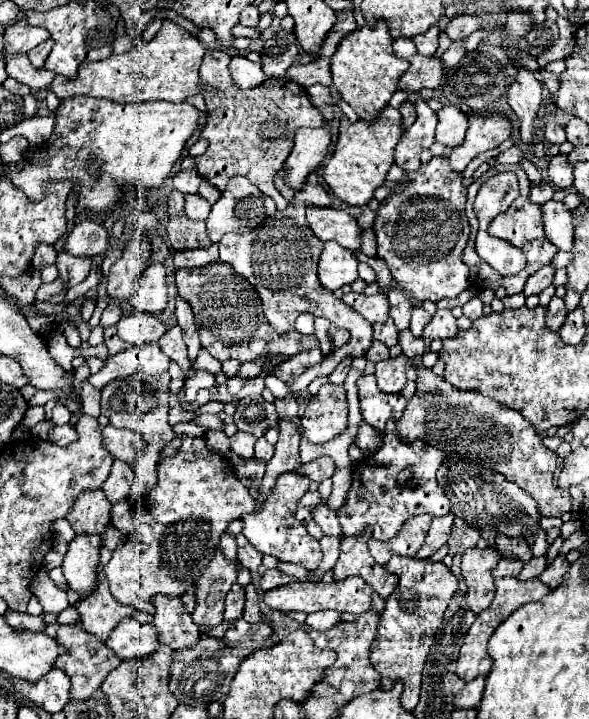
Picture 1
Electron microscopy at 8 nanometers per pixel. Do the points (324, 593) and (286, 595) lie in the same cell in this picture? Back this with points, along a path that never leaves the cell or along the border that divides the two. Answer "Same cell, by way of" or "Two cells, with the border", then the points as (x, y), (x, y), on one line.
Same cell, by way of (305, 596)

